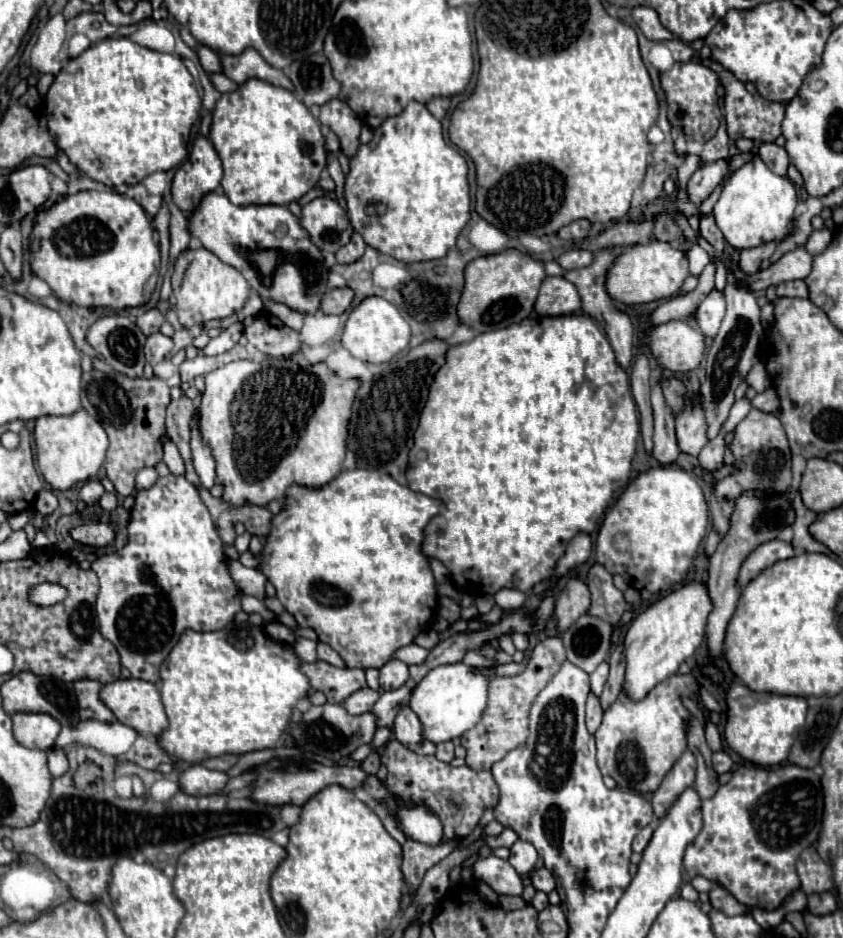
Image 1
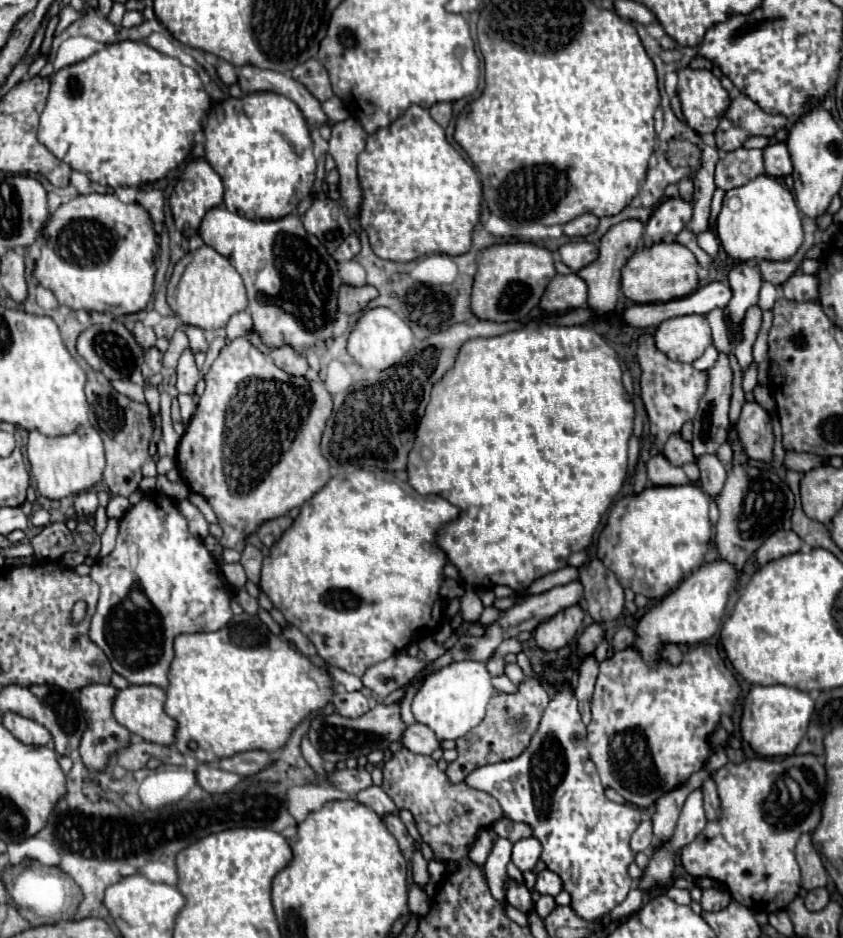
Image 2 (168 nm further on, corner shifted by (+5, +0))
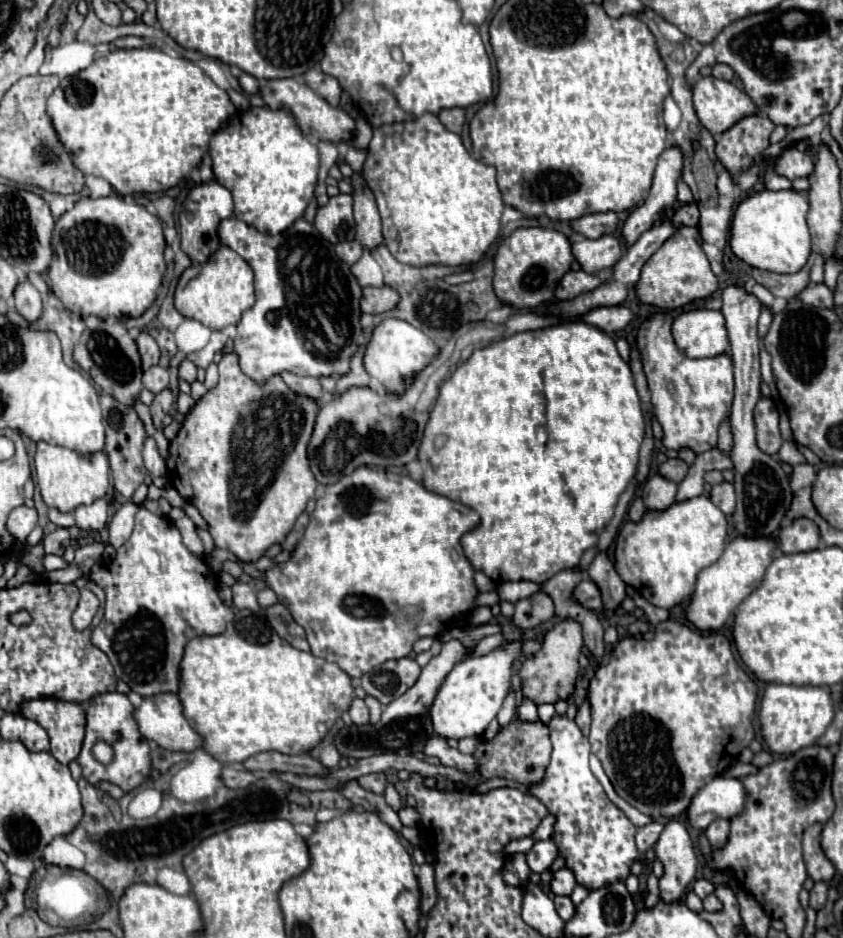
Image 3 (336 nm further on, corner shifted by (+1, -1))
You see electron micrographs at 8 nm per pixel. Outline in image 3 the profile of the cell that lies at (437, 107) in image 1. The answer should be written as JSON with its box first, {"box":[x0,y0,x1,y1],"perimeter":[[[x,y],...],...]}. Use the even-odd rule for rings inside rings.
{"box":[438,109,464,133],"perimeter":[[[446,109],[446,111],[440,111],[438,113],[438,119],[442,121],[442,125],[454,133],[460,133],[462,131],[462,125],[464,125],[464,109]]]}

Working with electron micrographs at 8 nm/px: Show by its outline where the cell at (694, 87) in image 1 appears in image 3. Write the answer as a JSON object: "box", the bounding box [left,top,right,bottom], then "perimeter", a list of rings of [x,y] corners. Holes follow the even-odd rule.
{"box":[692,77,758,135],"perimeter":[[[700,77],[692,87],[694,111],[712,135],[724,133],[744,115],[758,113],[752,99],[736,89],[730,81],[716,77]]]}

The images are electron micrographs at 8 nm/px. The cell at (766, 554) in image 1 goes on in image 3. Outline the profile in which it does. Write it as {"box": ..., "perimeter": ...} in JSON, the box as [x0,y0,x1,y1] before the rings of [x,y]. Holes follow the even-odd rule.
{"box":[778,519,820,553],"perimeter":[[[796,519],[794,525],[780,529],[778,533],[778,549],[782,553],[800,553],[812,551],[820,547],[818,527],[810,519]]]}

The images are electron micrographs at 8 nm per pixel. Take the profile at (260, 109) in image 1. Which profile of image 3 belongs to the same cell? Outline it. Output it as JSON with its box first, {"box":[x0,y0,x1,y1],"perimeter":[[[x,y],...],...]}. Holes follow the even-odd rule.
{"box":[210,107,320,235],"perimeter":[[[250,107],[246,111],[236,111],[224,125],[224,129],[212,135],[210,157],[216,181],[222,183],[234,197],[234,215],[240,217],[244,223],[258,227],[258,231],[270,231],[270,235],[286,231],[286,227],[290,227],[290,223],[294,223],[294,219],[298,219],[304,213],[308,201],[314,195],[320,167],[318,149],[300,131],[294,115],[288,109]]]}

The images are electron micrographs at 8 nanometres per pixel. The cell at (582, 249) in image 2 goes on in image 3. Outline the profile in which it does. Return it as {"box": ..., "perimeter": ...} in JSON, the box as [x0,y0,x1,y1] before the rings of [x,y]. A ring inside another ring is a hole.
{"box":[572,235,622,273],"perimeter":[[[604,235],[600,239],[582,239],[572,243],[572,255],[586,273],[600,273],[614,267],[622,257],[622,247],[618,237]]]}

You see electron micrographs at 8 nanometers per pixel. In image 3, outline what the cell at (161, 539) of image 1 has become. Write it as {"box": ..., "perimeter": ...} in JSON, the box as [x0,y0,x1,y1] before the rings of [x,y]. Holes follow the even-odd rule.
{"box":[90,507,234,697],"perimeter":[[[144,507],[136,513],[136,525],[130,539],[116,551],[116,557],[94,573],[90,581],[100,585],[106,593],[104,617],[100,625],[92,631],[92,643],[102,649],[116,677],[122,679],[132,691],[142,697],[156,693],[176,693],[178,691],[178,665],[182,661],[184,645],[198,635],[218,635],[234,619],[234,611],[228,609],[218,595],[218,581],[210,579],[212,571],[206,561],[186,549],[180,531],[172,527],[168,517],[156,515]]]}

